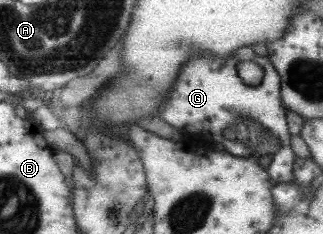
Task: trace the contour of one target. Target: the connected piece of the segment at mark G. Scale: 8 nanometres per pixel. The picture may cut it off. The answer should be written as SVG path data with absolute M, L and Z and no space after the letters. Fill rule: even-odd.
M240 47L238 49L238 53L232 53L232 57L230 59L210 59L208 55L202 55L200 59L190 59L184 67L182 67L182 71L180 71L180 75L178 75L178 79L176 79L176 85L174 85L174 89L172 91L168 91L168 95L166 95L166 99L164 99L160 105L158 105L158 116L172 125L172 127L176 127L182 131L185 136L188 135L199 135L204 139L204 135L212 135L212 141L216 141L216 143L222 143L224 147L226 147L225 151L228 153L246 158L251 156L254 151L252 148L248 149L248 147L244 147L242 143L236 143L236 141L228 141L224 135L222 135L222 131L230 125L230 123L234 123L236 119L240 119L240 117L250 117L250 119L242 119L244 121L244 125L260 125L260 139L266 139L266 137L262 137L262 129L266 129L266 131L270 131L270 135L274 136L277 142L280 142L280 147L276 146L276 151L272 153L268 160L266 160L266 171L269 172L270 177L276 183L288 183L294 182L294 173L296 171L296 157L294 157L294 151L292 151L292 147L290 147L290 133L288 133L288 121L286 121L286 111L284 111L284 107L282 107L282 102L280 101L280 73L277 71L277 68L273 66L272 61L266 57L262 57L256 54L256 51L252 49L252 47ZM240 61L252 61L252 63L256 63L262 67L264 71L264 81L258 85L258 87L248 87L248 85L244 85L242 83L242 79L238 77L238 71L236 71L236 67L238 67L238 63Z

